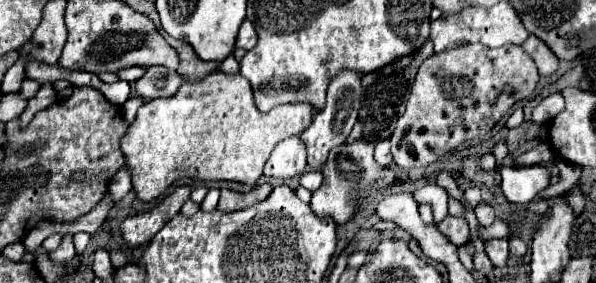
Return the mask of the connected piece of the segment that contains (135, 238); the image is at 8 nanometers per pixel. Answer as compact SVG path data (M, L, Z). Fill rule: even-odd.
M183 185L183 187L175 187L173 193L169 193L161 203L157 203L153 209L149 211L141 211L137 215L133 215L131 219L125 219L121 225L123 237L129 243L129 247L137 247L143 243L149 243L151 235L155 235L159 229L163 229L163 225L179 213L181 205L189 199L191 195L191 187Z

